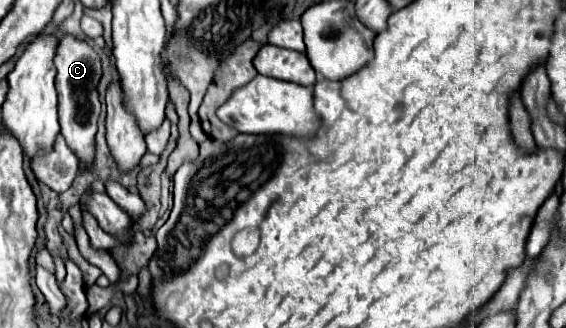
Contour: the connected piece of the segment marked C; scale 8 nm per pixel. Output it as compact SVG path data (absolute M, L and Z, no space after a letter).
M61 35L61 45L57 45L55 67L57 67L55 87L59 93L61 135L77 155L81 169L85 169L91 165L95 157L95 133L97 133L97 119L101 113L97 93L97 85L101 79L101 57L93 51L93 47L87 41L81 41L73 35Z

